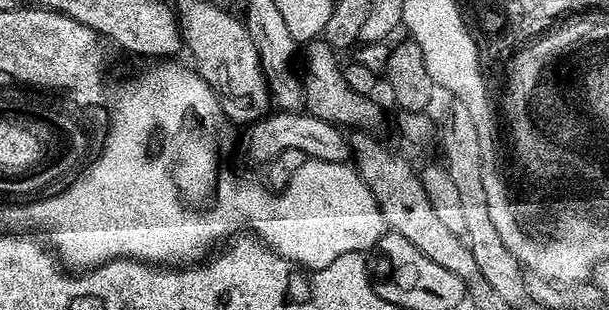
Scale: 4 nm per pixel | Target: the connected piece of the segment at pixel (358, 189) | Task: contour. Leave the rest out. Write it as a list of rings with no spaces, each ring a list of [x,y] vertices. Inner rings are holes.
[[[309,158],[305,166],[297,170],[295,177],[281,191],[286,196],[291,196],[291,204],[283,204],[283,212],[291,212],[291,220],[299,220],[299,236],[283,236],[283,244],[273,245],[271,251],[278,256],[284,256],[292,264],[308,270],[324,268],[329,266],[329,262],[341,258],[341,254],[365,252],[369,247],[372,249],[386,231],[387,227],[376,200],[350,163],[334,164]]]

